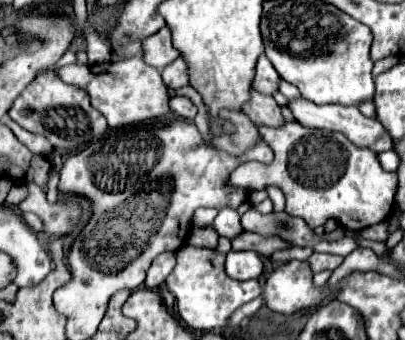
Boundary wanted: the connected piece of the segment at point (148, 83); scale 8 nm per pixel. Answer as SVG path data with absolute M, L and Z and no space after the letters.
M131 57L121 63L101 63L101 65L67 65L53 67L65 83L83 87L89 91L91 105L107 119L109 127L125 127L137 125L143 121L151 121L157 117L165 117L171 113L169 107L169 91L163 85L161 73L155 67L143 63L141 57Z

